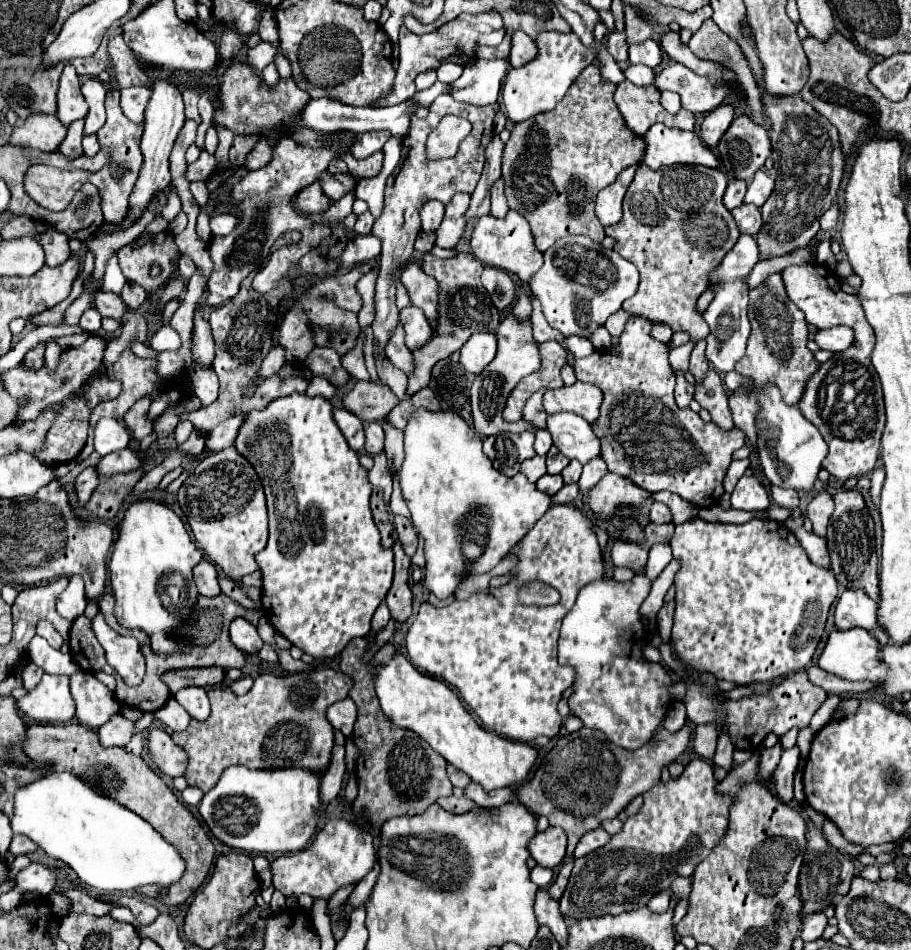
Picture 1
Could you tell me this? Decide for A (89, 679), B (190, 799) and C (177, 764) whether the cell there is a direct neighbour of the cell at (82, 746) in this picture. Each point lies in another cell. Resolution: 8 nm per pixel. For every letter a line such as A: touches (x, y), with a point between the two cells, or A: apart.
A: touches (85, 725)
B: touches (181, 800)
C: touches (159, 772)

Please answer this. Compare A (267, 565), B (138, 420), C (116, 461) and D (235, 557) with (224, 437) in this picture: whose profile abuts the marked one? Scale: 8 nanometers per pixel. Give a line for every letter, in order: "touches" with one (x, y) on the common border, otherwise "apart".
A: touches (238, 429)
B: apart
C: apart
D: touches (219, 450)

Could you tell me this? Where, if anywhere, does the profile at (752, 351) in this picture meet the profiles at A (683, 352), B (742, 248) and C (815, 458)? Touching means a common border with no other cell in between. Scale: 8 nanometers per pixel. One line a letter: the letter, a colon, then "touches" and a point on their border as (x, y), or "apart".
A: apart
B: touches (749, 332)
C: touches (779, 391)

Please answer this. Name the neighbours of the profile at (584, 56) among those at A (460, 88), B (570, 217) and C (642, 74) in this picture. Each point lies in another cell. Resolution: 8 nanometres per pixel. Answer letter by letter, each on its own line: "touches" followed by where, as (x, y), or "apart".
A: touches (502, 84)
B: touches (560, 101)
C: apart

